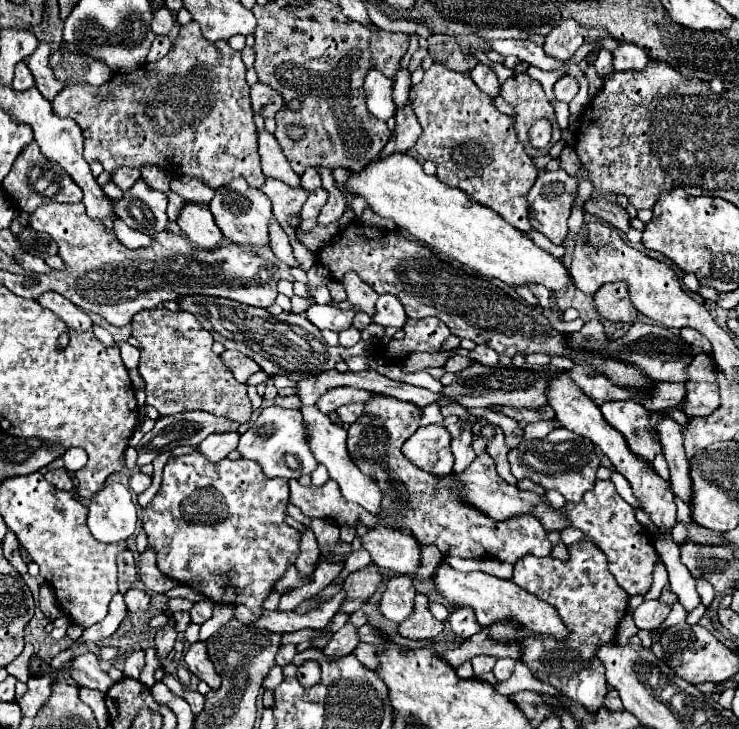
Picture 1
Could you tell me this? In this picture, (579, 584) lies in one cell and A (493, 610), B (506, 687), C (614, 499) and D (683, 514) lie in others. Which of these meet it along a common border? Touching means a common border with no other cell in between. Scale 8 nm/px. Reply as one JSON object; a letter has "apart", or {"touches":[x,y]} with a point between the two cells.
{"A":{"touches":[556,612]},"B":{"touches":[542,680]},"C":{"touches":[610,571]},"D":"apart"}

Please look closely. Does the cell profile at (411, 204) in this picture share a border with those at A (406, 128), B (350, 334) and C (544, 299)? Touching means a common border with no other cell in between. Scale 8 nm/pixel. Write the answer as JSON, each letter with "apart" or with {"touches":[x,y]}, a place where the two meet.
{"A":{"touches":[393,154]},"B":"apart","C":{"touches":[544,286]}}

